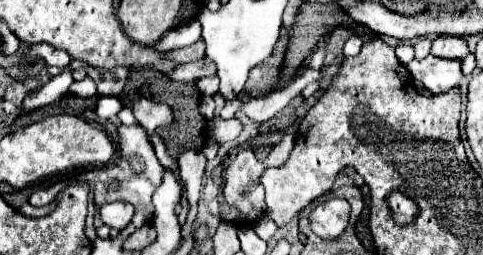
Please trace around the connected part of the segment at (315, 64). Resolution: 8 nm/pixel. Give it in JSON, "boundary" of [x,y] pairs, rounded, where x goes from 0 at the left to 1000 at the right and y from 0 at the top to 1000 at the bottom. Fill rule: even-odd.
{"boundary":[[[675,161],[658,169],[654,200],[642,216],[642,231],[629,247],[634,263],[646,263],[646,271],[663,271],[671,255],[671,224],[675,224]]]}

